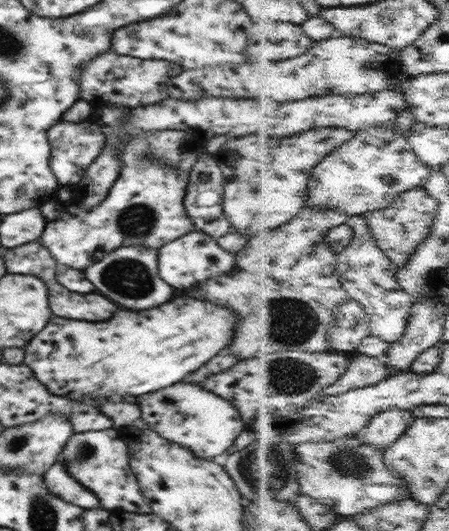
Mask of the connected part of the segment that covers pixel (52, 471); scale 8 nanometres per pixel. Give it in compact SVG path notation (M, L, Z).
M60 458L44 473L43 480L53 495L67 503L83 509L101 508L95 494L73 479Z

